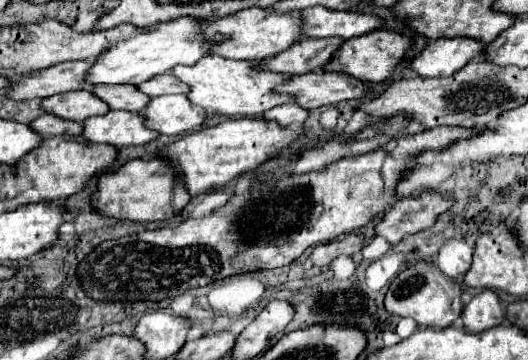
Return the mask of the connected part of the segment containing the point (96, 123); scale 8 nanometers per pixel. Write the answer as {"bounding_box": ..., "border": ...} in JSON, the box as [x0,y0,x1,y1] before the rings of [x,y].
{"bounding_box":[83,111,159,149],"border":[[[107,111],[105,115],[89,117],[83,121],[83,137],[89,143],[107,143],[115,149],[127,147],[125,143],[143,145],[155,139],[159,133],[149,131],[141,123],[139,113],[129,111]]]}

